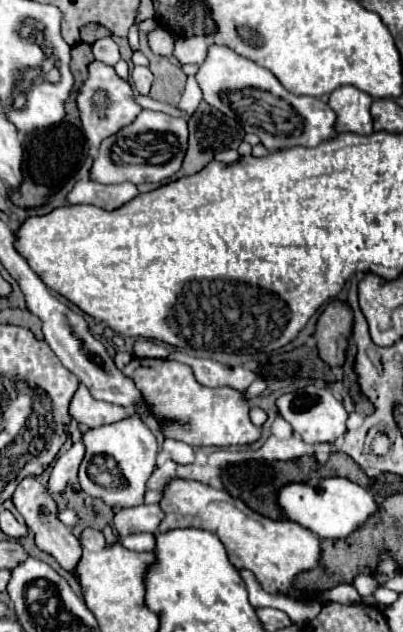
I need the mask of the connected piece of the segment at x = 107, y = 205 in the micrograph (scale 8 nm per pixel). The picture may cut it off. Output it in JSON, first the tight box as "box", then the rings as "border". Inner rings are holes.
{"box":[69,180,139,210],"border":[[[95,180],[77,182],[69,192],[69,204],[93,204],[103,210],[117,210],[139,194],[137,186],[131,182],[105,186]]]}

